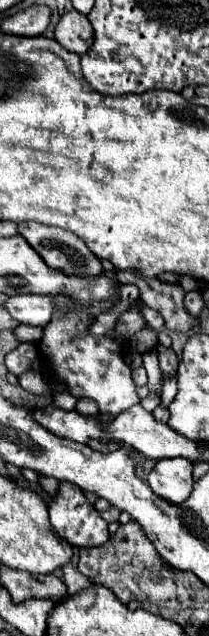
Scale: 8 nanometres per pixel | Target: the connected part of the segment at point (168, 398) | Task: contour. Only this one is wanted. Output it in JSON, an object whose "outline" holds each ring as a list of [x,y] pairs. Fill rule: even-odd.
{"outline":[[[175,377],[165,379],[165,381],[163,381],[163,393],[161,393],[161,399],[163,399],[161,405],[167,407],[167,405],[173,401],[175,393],[177,393],[177,379],[175,379]]]}

